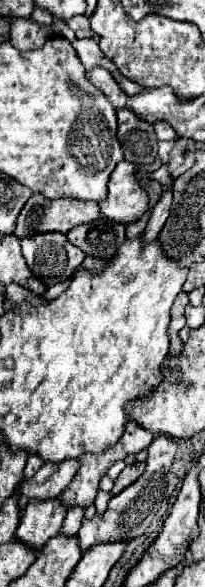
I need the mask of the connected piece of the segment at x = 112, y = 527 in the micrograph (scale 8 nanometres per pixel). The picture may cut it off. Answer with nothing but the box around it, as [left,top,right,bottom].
[78,437,176,551]

